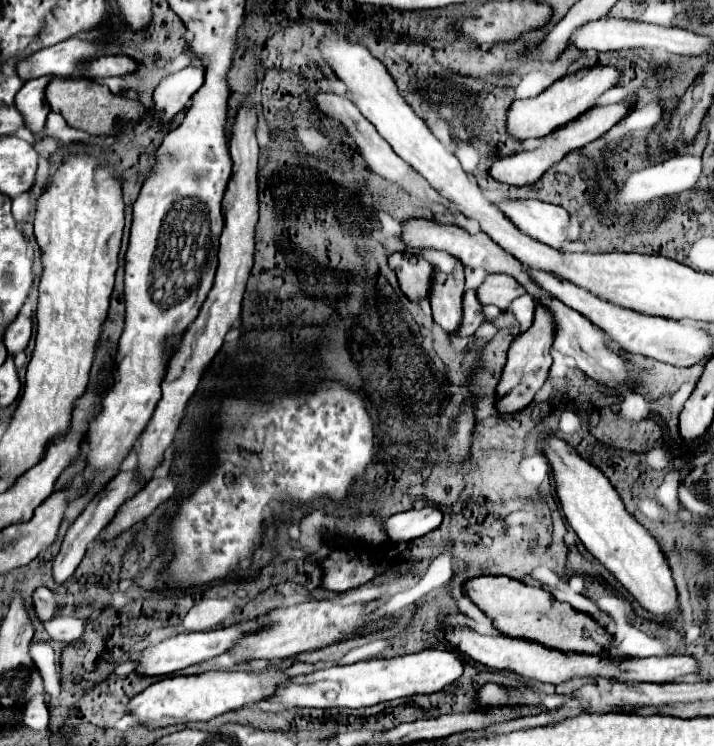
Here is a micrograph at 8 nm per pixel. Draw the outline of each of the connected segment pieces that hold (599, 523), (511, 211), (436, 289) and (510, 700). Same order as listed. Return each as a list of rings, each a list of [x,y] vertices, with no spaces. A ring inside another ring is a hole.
[[[549,436],[545,440],[543,454],[553,470],[561,512],[583,546],[615,576],[617,582],[621,582],[621,586],[641,604],[641,608],[657,618],[673,616],[679,610],[679,602],[667,560],[657,546],[657,540],[625,510],[623,500],[605,474],[595,464],[581,458],[571,444],[557,436]]]
[[[507,200],[497,202],[495,206],[515,224],[517,230],[523,230],[523,234],[533,240],[557,250],[563,250],[561,242],[569,242],[565,236],[569,214],[561,206],[541,200]]]
[[[457,264],[451,274],[443,274],[439,268],[433,270],[429,302],[433,310],[433,320],[447,334],[453,334],[459,328],[459,322],[463,316],[463,310],[461,310],[463,282],[465,282],[463,264]]]
[[[485,684],[481,690],[479,690],[479,710],[489,710],[493,706],[505,706],[505,704],[517,704],[519,698],[517,694],[507,694],[503,688],[499,688],[497,684]]]

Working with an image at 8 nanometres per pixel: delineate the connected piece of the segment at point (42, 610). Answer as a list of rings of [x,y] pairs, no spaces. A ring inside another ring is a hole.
[[[37,588],[33,592],[33,608],[37,612],[37,618],[41,622],[45,620],[51,620],[55,614],[57,614],[57,600],[55,600],[55,594],[49,590],[49,588]]]

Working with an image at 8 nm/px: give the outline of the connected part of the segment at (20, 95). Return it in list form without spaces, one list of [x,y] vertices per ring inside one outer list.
[[[41,76],[41,78],[27,80],[25,86],[15,96],[17,110],[21,110],[25,118],[25,128],[29,128],[33,134],[43,132],[45,118],[51,112],[49,102],[45,100],[45,88],[53,78],[57,76]]]

